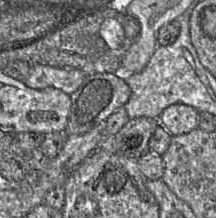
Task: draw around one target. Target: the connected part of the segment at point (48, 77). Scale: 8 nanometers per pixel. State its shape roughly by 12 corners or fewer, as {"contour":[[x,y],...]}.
{"contour":[[31,66],[24,81],[72,95],[86,75],[74,68]]}

